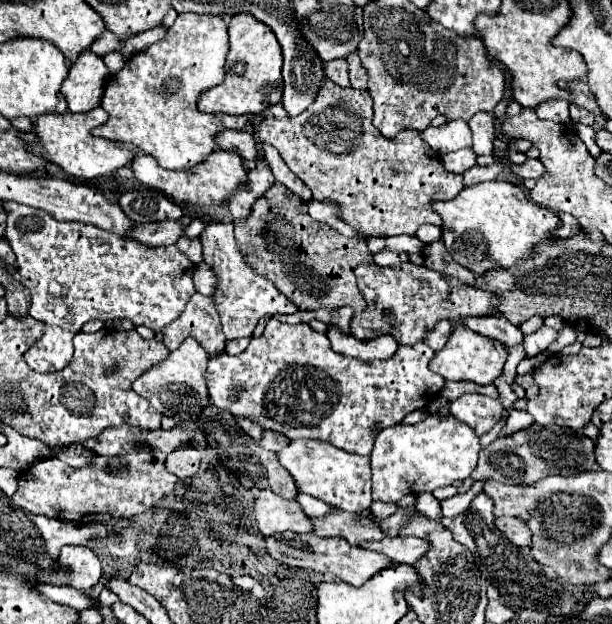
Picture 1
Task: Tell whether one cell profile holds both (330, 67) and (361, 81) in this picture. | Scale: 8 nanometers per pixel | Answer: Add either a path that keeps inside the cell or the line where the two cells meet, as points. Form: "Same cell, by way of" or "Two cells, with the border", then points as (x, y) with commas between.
Two cells, with the border (346, 58), (350, 86)

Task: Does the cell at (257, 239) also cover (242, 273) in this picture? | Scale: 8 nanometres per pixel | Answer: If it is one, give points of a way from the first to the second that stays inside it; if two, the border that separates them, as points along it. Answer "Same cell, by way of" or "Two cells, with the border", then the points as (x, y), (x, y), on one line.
Two cells, with the border (233, 223), (234, 236), (238, 241), (245, 261), (259, 275), (264, 275), (269, 281), (272, 281), (275, 287), (298, 307), (298, 310)

